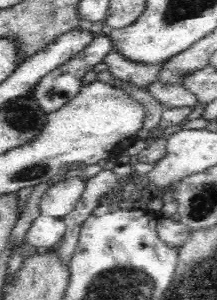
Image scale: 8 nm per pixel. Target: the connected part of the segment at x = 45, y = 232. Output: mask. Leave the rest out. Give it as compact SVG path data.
M39 216L33 220L27 232L27 243L38 250L51 249L64 238L66 223L64 218Z

